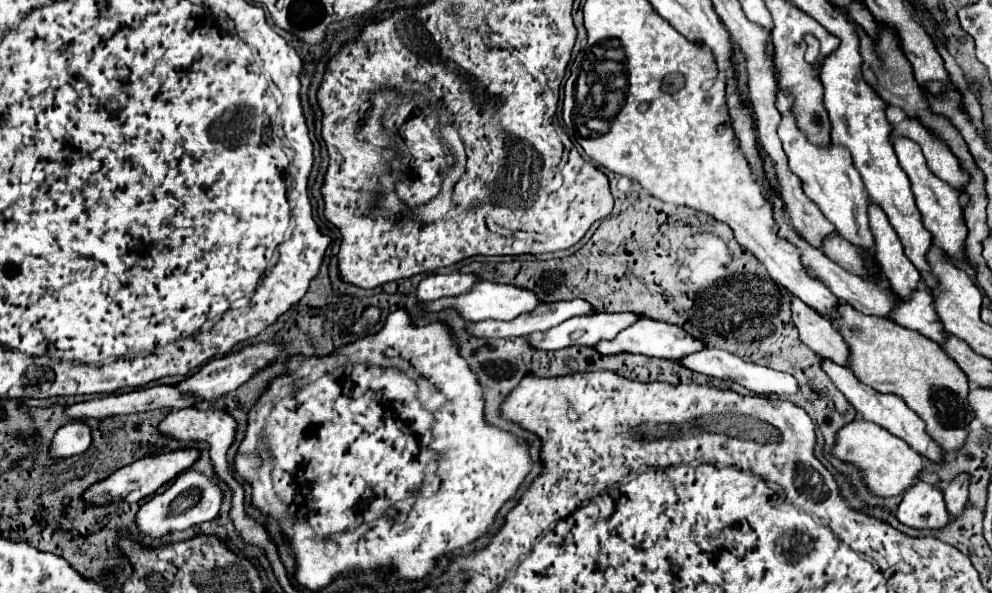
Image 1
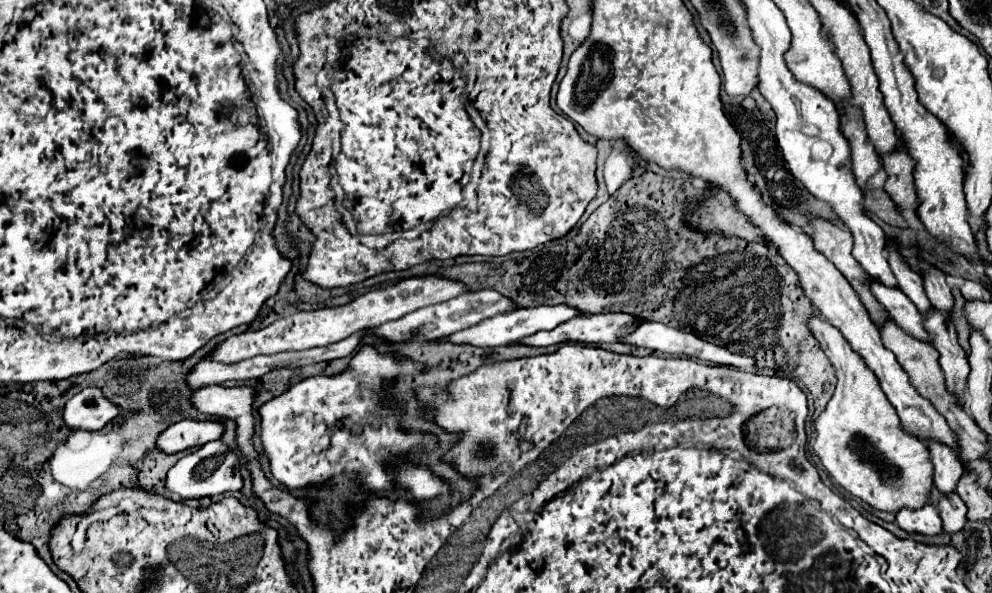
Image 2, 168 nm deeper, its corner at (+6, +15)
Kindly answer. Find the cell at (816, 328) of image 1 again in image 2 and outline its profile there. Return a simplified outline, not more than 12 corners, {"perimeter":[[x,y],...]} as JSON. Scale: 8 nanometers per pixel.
{"perimeter":[[810,318],[838,376],[816,420],[830,476],[876,510],[930,502],[926,444],[878,378]]}

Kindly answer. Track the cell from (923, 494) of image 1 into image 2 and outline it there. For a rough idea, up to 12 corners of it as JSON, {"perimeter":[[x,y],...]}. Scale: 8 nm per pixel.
{"perimeter":[[932,504],[902,508],[896,522],[904,532],[936,536],[942,520]]}

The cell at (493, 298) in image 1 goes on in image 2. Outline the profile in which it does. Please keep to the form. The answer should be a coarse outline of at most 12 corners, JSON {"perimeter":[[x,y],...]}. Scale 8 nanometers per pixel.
{"perimeter":[[438,276],[230,336],[208,360],[328,346],[466,294]]}

